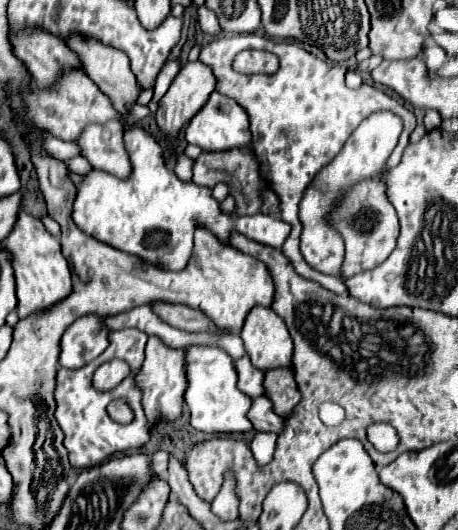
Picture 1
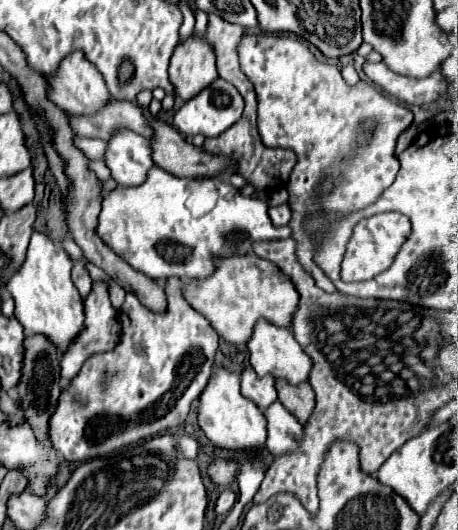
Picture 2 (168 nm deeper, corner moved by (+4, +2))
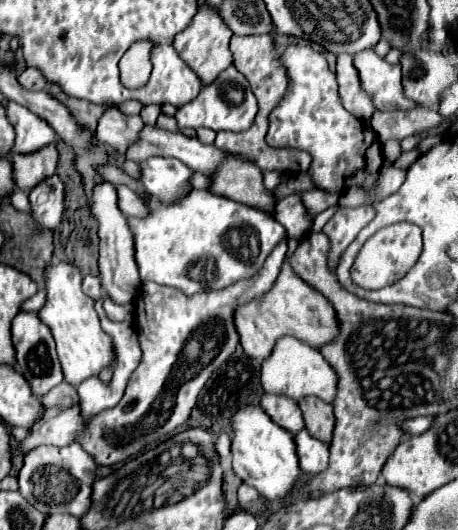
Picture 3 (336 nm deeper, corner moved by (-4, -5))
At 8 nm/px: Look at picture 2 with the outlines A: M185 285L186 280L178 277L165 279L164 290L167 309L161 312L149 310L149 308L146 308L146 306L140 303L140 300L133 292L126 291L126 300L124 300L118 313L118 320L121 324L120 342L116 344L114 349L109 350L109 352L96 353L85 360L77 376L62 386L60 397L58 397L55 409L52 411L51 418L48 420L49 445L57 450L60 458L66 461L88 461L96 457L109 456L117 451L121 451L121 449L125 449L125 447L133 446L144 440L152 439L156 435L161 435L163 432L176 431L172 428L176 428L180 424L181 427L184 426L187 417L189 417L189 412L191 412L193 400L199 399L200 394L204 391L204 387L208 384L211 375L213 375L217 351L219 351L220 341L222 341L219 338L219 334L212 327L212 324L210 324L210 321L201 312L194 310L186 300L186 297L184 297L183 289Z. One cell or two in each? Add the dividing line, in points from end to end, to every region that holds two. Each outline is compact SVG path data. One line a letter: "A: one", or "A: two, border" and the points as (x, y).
A: one

